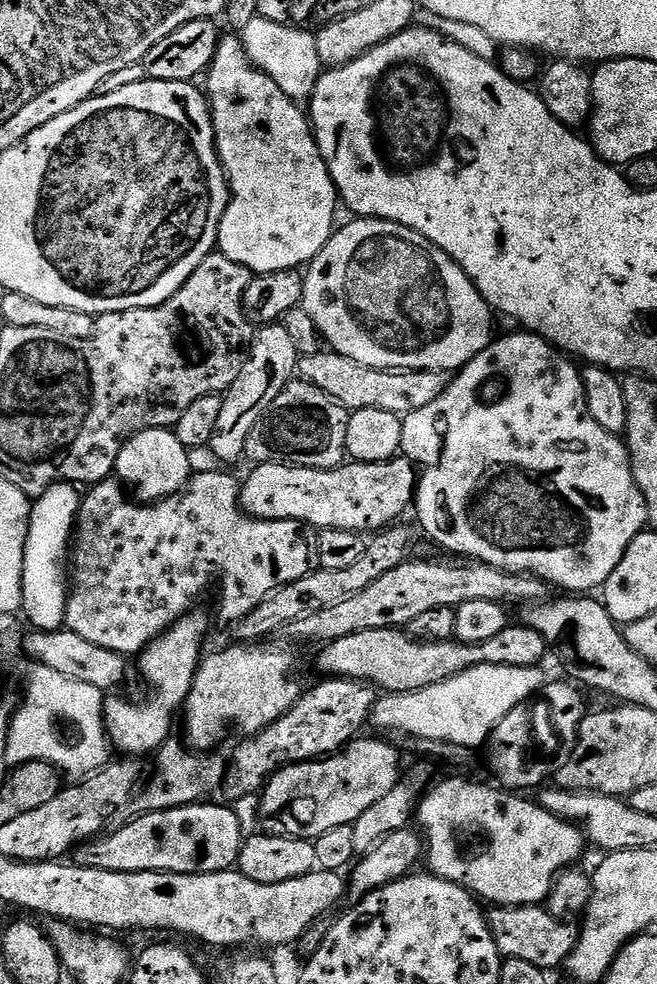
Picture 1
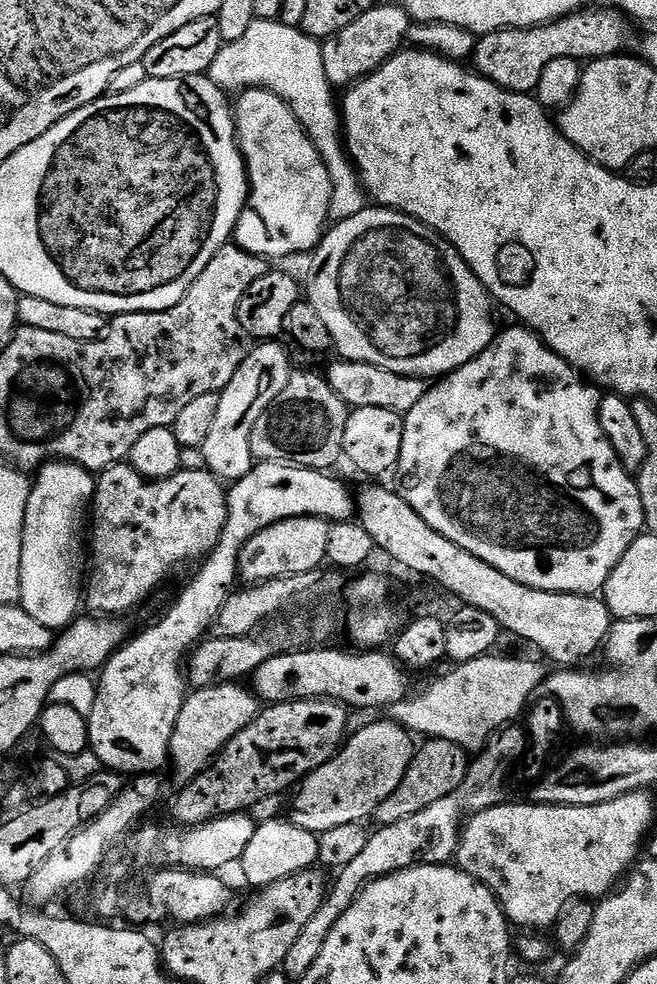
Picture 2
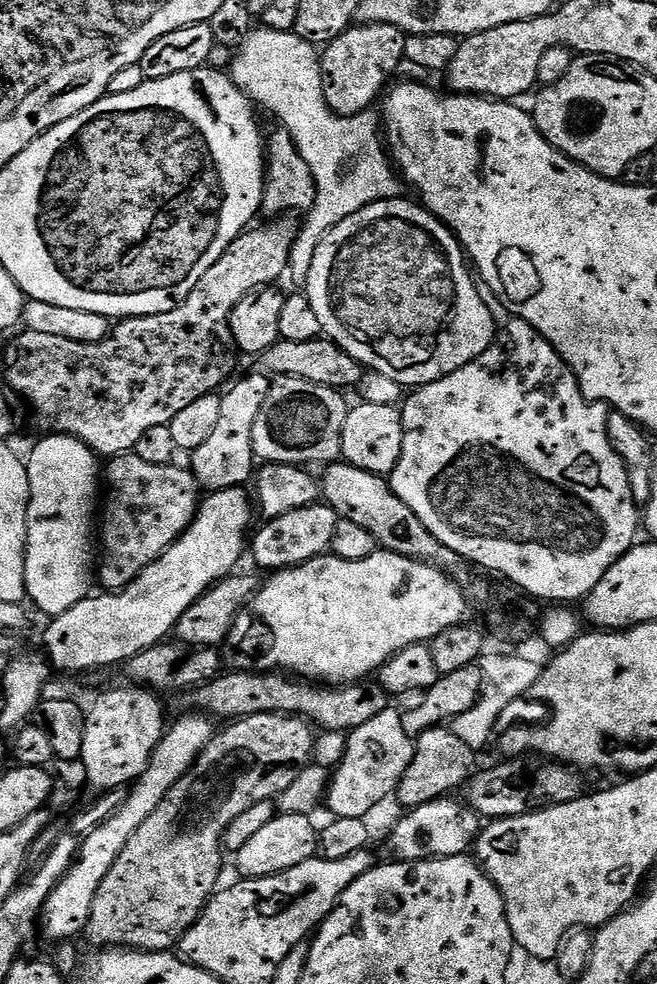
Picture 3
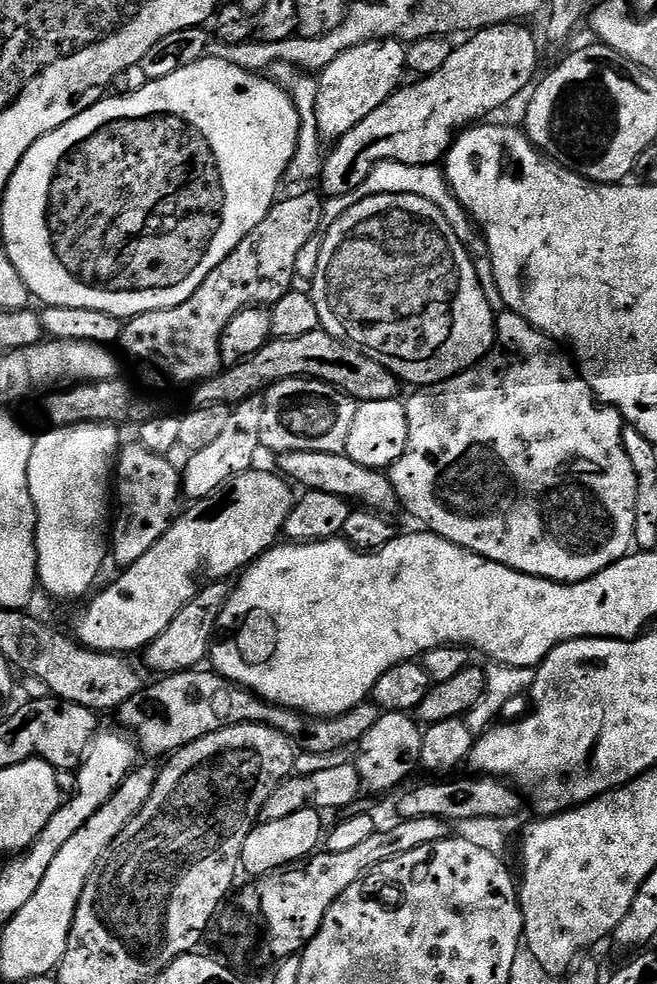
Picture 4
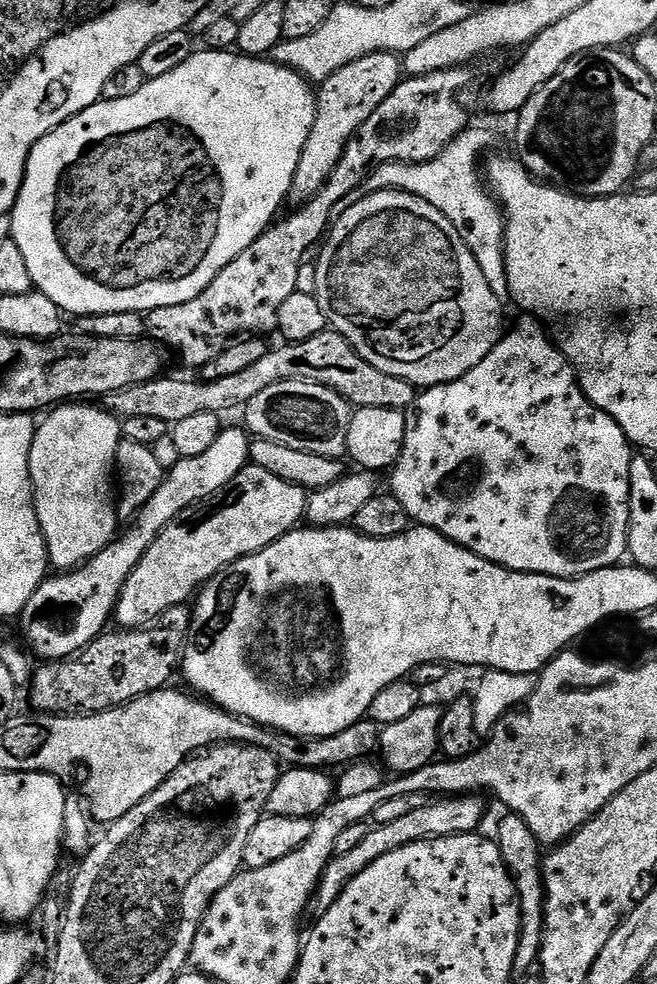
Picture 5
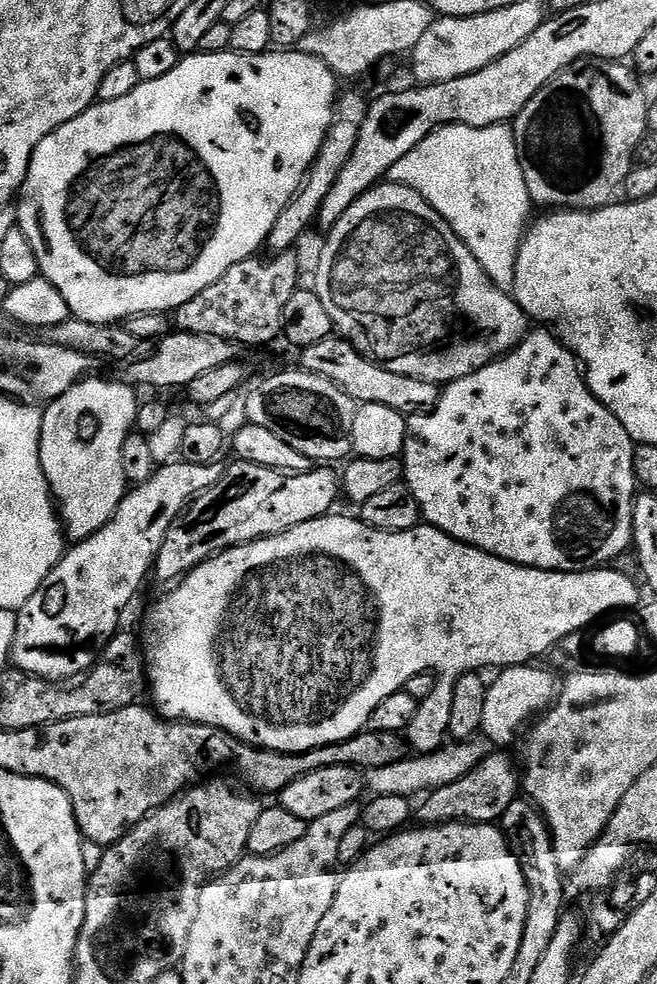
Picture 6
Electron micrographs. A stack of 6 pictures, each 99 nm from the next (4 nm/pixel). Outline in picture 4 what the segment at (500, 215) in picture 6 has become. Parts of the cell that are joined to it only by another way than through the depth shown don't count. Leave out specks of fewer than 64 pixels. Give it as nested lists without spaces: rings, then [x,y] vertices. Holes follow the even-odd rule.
[[[389,160],[376,164],[374,170],[370,170],[370,178],[366,178],[366,182],[362,182],[362,186],[358,186],[358,190],[354,190],[345,196],[334,196],[324,200],[324,219],[328,222],[337,220],[347,208],[354,206],[358,200],[364,200],[367,196],[381,196],[382,194],[414,194],[418,198],[426,198],[426,202],[438,206],[438,210],[444,215],[446,222],[452,227],[454,234],[462,242],[462,246],[467,250],[469,256],[472,257],[476,265],[478,282],[482,286],[490,306],[493,310],[504,308],[502,294],[498,294],[498,282],[494,282],[494,270],[488,257],[488,242],[474,227],[468,213],[455,200],[452,193],[448,191],[448,180],[444,176],[443,167],[435,164],[410,166],[409,164],[390,162]]]

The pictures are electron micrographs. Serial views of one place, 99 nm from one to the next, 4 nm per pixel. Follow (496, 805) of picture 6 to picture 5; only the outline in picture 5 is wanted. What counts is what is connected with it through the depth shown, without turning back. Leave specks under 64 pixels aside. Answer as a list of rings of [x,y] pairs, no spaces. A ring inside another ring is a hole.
[[[464,794],[459,798],[436,798],[418,806],[418,810],[410,810],[410,814],[397,818],[395,822],[369,827],[366,838],[358,841],[358,846],[353,846],[346,854],[332,857],[322,874],[319,886],[316,887],[315,907],[323,910],[331,906],[354,877],[362,874],[362,870],[366,870],[370,862],[378,862],[382,854],[390,854],[390,850],[398,850],[419,840],[437,840],[447,836],[461,836],[467,832],[475,833],[476,824],[483,825],[486,820],[486,804],[479,798],[476,794]]]

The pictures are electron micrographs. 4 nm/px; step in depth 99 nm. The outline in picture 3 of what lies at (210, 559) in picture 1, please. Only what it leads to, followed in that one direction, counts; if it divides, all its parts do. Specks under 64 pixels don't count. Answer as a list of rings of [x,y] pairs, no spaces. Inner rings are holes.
[[[135,451],[126,452],[123,456],[114,456],[107,461],[106,464],[106,488],[108,484],[108,497],[102,500],[102,515],[98,520],[98,580],[105,585],[108,590],[119,590],[125,588],[130,582],[134,582],[134,578],[139,576],[140,571],[146,566],[150,566],[150,562],[157,560],[166,549],[168,549],[174,541],[190,526],[190,522],[196,516],[197,507],[202,499],[201,489],[198,487],[195,476],[187,468],[179,468],[170,464],[155,464],[154,462],[145,462],[142,458],[136,456]],[[317,502],[310,506],[302,506],[298,510],[290,510],[281,516],[271,517],[260,533],[250,540],[250,556],[256,559],[260,568],[279,570],[293,568],[299,564],[310,562],[316,556],[325,555],[334,542],[334,529],[337,528],[340,515],[329,504]]]

